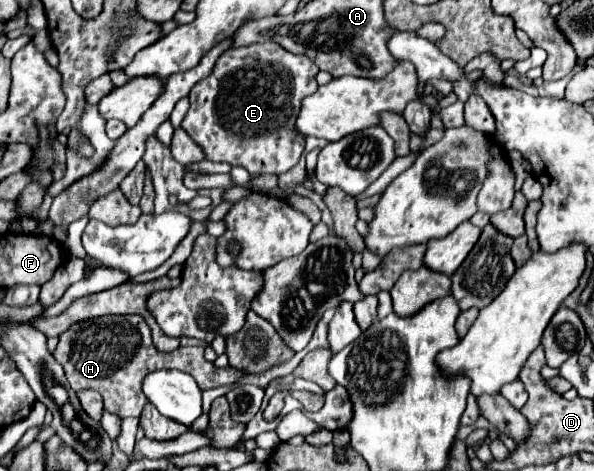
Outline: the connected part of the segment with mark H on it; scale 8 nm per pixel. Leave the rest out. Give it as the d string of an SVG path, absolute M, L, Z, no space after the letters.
M99 316L83 322L75 322L59 336L59 344L53 358L63 366L65 376L75 392L97 390L103 396L105 410L119 416L139 416L147 398L141 390L145 374L159 368L179 368L191 374L201 390L231 386L245 374L231 366L215 368L213 362L205 360L201 346L177 348L173 352L159 352L151 338L151 328L141 316Z

